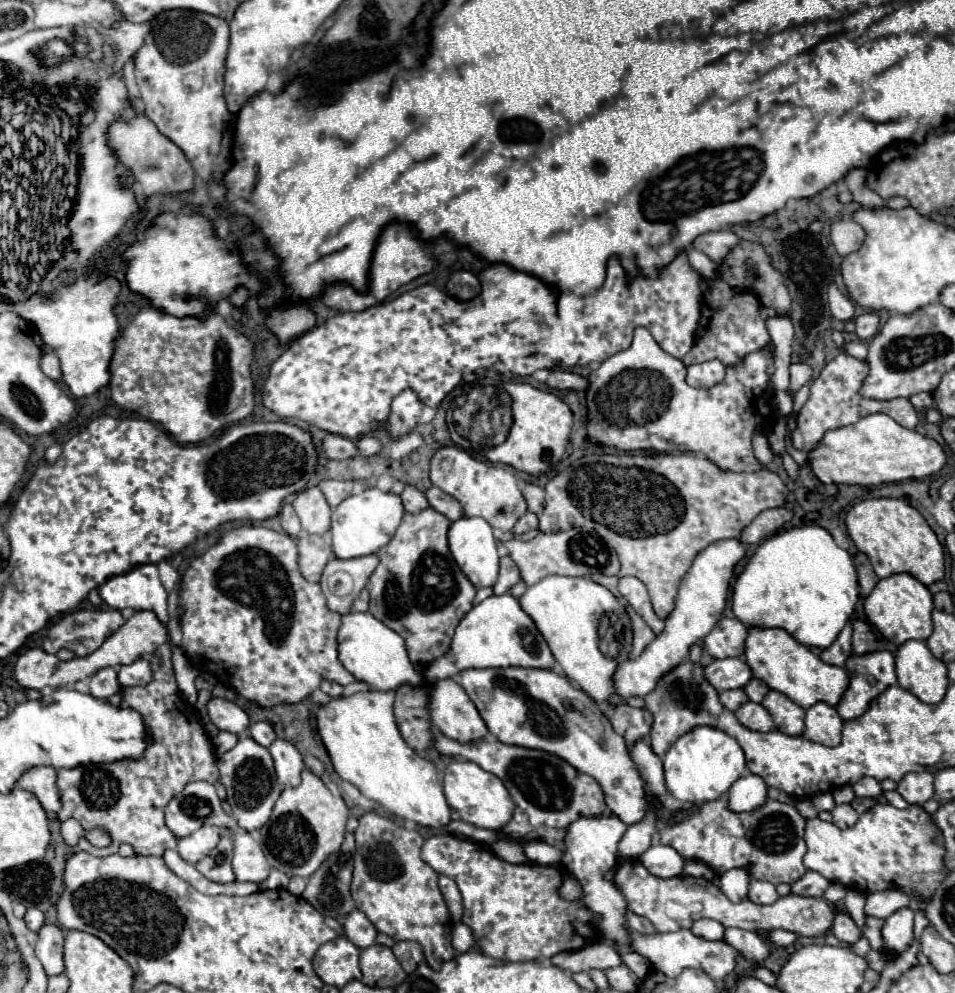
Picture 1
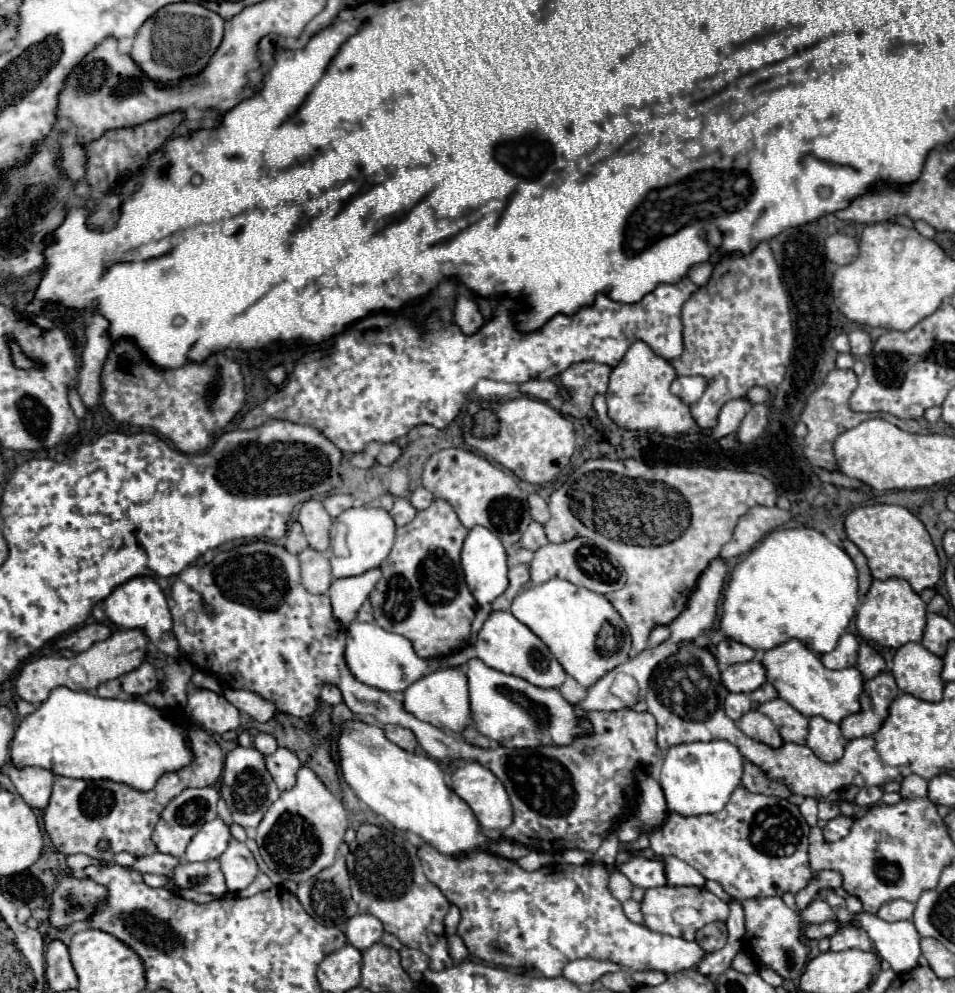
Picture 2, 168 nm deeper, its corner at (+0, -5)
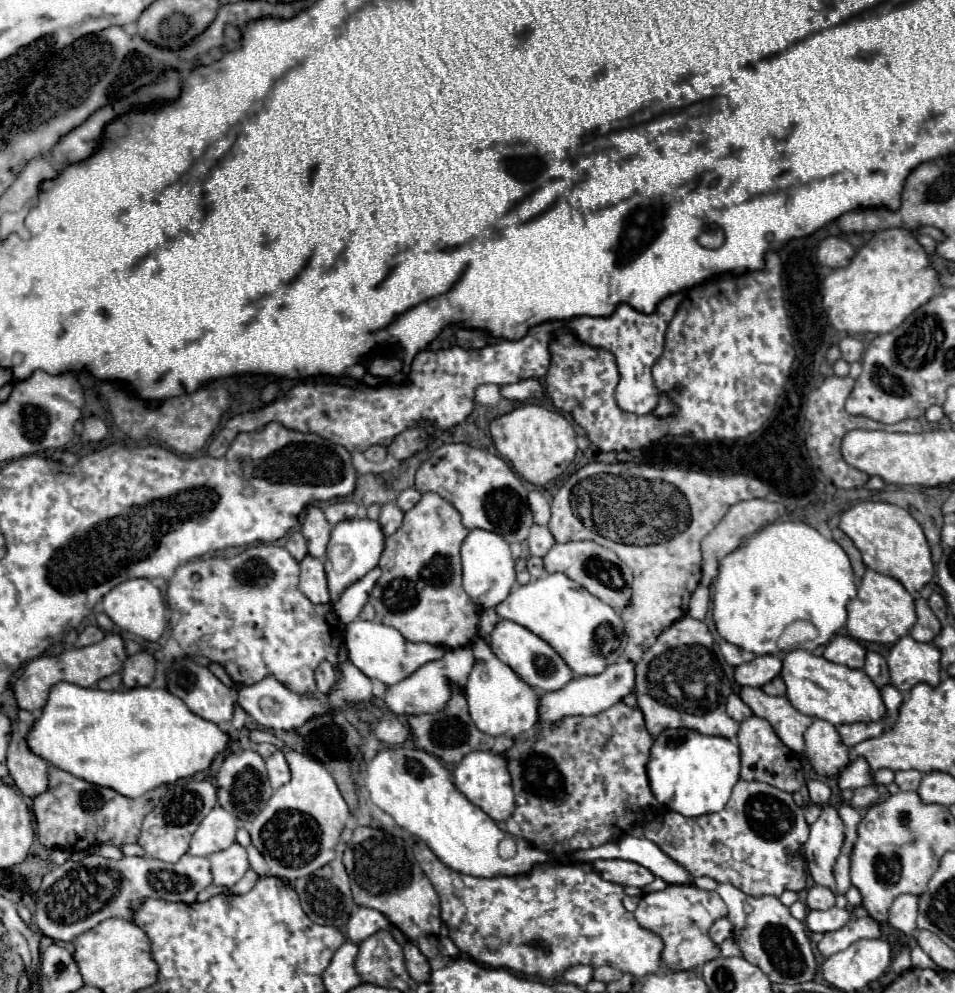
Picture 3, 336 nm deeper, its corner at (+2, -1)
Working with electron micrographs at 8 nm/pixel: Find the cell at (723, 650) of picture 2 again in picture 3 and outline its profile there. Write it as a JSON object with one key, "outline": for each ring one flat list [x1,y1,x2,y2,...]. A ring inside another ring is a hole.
{"outline":[[722,641,720,649,722,649,722,655,724,655,726,663,732,665,732,667,738,667,738,665,742,665,742,663,748,663,748,661,752,661,752,659,756,657,754,653,742,651,740,647,734,647,732,643,726,643,726,641]]}

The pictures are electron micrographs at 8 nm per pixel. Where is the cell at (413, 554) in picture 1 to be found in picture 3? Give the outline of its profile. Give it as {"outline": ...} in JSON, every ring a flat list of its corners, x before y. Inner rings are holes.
{"outline":[[424,493,414,509,404,513,402,527,386,539,386,547,380,557,382,577,378,579,370,603,376,609,376,619,384,625,398,629,412,643,432,643,446,649,466,647,478,635,480,611,462,589,460,545,466,539,468,529,460,521,460,513,436,493]]}

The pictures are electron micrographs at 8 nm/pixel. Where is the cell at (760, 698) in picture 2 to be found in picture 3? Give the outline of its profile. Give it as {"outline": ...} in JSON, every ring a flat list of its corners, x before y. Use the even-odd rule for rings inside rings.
{"outline":[[776,677,776,679,772,679,770,683,766,683,766,685,762,687,762,691,766,691,768,695,784,695,784,693,786,693,784,679,782,679,782,677]]}

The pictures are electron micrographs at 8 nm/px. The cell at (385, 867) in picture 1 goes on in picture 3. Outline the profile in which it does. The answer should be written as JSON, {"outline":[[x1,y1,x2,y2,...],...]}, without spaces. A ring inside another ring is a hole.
{"outline":[[356,827,344,853,344,865,350,875,356,905,384,913,410,943,414,943,428,959,434,959,438,955,438,933,442,925,440,903,432,883,414,861,412,849,400,837,380,829]]}

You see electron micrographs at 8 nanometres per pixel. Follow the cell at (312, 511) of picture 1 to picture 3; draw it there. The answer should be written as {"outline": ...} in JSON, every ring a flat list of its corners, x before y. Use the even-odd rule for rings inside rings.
{"outline":[[308,507,304,523,302,523,302,535,308,541,308,555,312,555,316,559,324,559,326,545,330,541,330,531,332,531,332,525,324,517,322,509]]}

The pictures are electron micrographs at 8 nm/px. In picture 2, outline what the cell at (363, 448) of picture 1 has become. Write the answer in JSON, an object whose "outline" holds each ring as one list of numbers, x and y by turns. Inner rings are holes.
{"outline":[[386,443,386,445,382,445,380,447,380,453,378,453,378,457,376,457,376,461,380,463,380,465,390,465,390,463,394,463,398,457,400,457,400,447,396,445,396,443]]}

